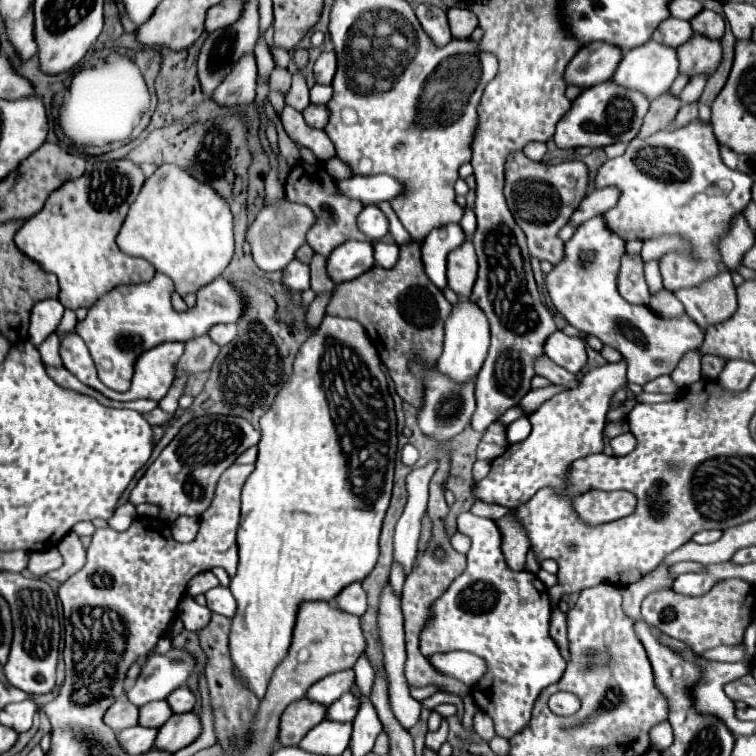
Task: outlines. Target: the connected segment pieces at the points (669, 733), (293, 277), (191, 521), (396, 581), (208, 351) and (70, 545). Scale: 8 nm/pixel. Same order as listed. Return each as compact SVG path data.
M663 720L661 724L655 724L655 726L651 728L649 736L651 736L651 746L653 746L655 750L661 752L661 750L669 748L671 742L673 742L673 730L671 730L671 724L669 724L667 720Z
M291 260L283 268L283 284L289 292L305 292L309 290L309 266L299 260Z
M181 516L171 524L173 538L181 543L193 541L198 530L199 518L193 518L193 516Z
M393 562L390 574L390 583L392 585L392 588L395 594L397 594L397 596L399 596L399 598L401 599L402 588L405 581L404 572L401 565Z
M207 334L185 342L185 352L175 368L175 378L193 376L209 370L217 354L219 354L219 346Z
M69 532L61 544L59 544L59 550L65 552L65 564L61 568L73 568L73 572L77 572L77 568L83 566L85 562L85 548L79 540L79 536L75 532Z

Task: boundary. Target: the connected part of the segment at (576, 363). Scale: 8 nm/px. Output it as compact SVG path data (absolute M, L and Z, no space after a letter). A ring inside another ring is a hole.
M561 330L549 336L549 340L545 342L545 354L571 374L577 374L587 362L585 342L577 336L567 336Z

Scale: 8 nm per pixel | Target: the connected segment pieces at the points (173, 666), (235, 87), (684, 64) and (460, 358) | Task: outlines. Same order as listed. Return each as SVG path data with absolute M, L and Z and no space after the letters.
M171 648L163 656L151 656L141 668L137 682L125 690L131 704L143 706L153 700L165 700L169 692L183 686L189 674L195 672L195 660L177 648Z
M249 54L235 64L233 72L217 86L211 98L223 108L245 106L253 102L255 86L257 86L257 66L255 56Z
M697 32L677 48L677 56L681 62L681 72L687 76L709 72L713 74L721 62L721 42L705 40L705 36L697 36Z
M459 298L459 302L453 304L453 310L445 322L445 348L437 360L439 372L447 374L455 382L475 378L477 372L481 370L481 364L485 362L487 350L489 350L489 320L485 320L481 308L477 308L477 304L473 304L469 298Z

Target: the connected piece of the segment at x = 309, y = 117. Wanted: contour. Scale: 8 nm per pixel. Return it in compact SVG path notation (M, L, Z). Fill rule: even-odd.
M309 104L303 112L303 118L305 122L311 126L311 128L323 128L329 120L329 112L325 106L315 106L315 104Z

